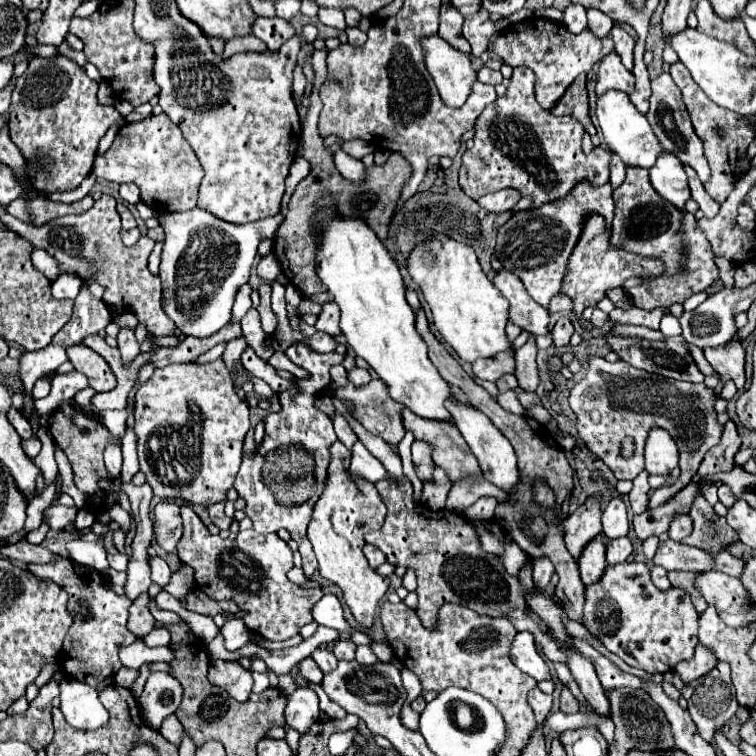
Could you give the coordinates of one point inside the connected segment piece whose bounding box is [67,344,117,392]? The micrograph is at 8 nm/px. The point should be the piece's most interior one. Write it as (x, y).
(84, 359)

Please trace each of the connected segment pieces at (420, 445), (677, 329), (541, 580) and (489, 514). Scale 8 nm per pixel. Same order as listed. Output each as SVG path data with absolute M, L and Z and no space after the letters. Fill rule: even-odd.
M415 440L411 446L413 454L413 468L417 472L417 478L421 482L431 482L431 474L435 470L435 464L431 462L431 444Z
M665 314L663 316L663 320L661 320L661 332L665 336L677 336L677 334L681 334L681 326L679 326L679 322L677 322L677 318L673 314Z
M535 558L533 560L533 580L535 580L535 586L539 588L547 588L551 576L553 576L553 564L549 558Z
M485 496L485 498L479 498L473 506L469 506L469 508L465 510L465 514L469 514L469 516L475 514L477 518L491 520L491 518L493 518L493 510L495 510L495 506L497 506L497 500Z

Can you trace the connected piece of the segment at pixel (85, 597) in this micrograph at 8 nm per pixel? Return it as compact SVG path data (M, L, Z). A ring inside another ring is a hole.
M59 556L55 564L33 564L33 574L43 580L53 580L69 594L67 610L73 616L73 626L67 632L63 656L59 658L63 672L91 686L97 686L105 678L111 678L121 668L119 650L137 640L135 634L127 630L127 610L131 606L131 600L119 596L101 576L101 572L75 564L65 556Z

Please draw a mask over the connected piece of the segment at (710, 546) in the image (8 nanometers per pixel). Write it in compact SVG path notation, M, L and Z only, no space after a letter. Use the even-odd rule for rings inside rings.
M701 494L695 498L689 516L693 520L693 530L687 538L681 540L683 544L689 544L701 550L719 552L727 544L737 540L735 530L725 522L725 518L713 512L713 506L707 500L703 500Z

